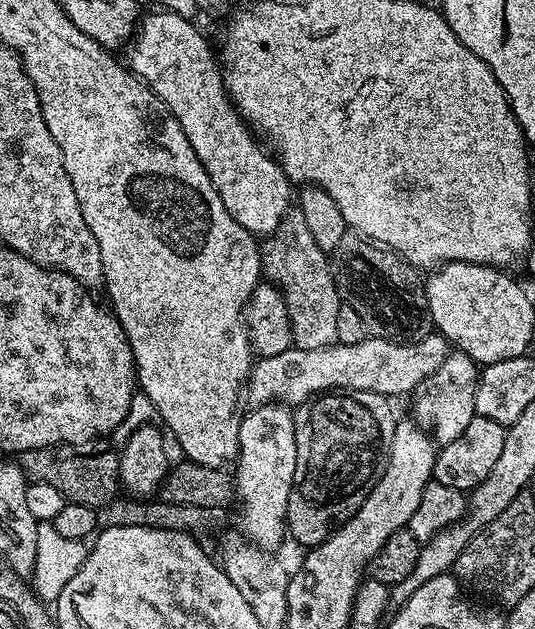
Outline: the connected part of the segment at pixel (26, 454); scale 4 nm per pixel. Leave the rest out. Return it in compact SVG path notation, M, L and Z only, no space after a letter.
M104 441L59 443L53 447L21 451L18 462L24 471L25 480L54 485L54 489L62 492L67 502L100 509L103 508L103 503L108 503L115 497L120 487L120 456L111 449L113 450Z

